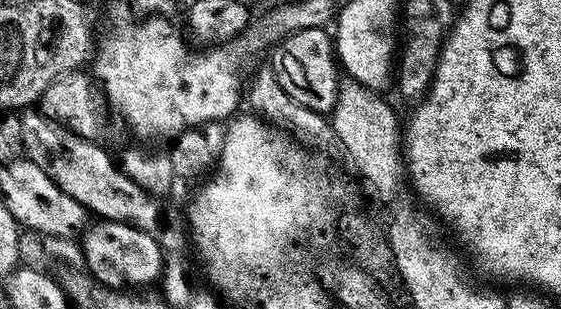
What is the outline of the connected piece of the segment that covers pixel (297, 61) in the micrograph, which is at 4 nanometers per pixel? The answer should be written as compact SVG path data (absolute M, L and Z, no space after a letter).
M324 27L303 29L280 40L277 49L275 72L282 89L295 102L311 111L332 113L337 107L343 82L334 36Z

